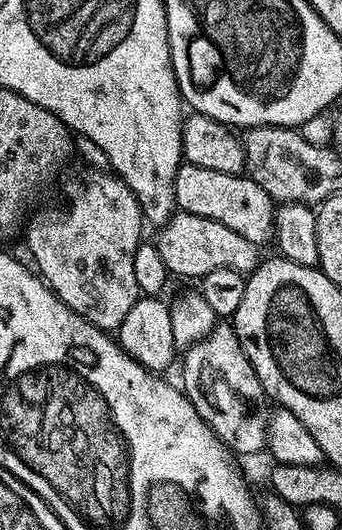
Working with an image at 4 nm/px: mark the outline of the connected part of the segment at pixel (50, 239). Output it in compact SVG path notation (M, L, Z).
M85 167L75 172L61 187L65 207L58 211L39 208L29 219L25 239L37 262L40 278L48 283L58 299L109 333L120 327L131 305L142 298L135 281L135 253L143 242L143 216L129 186L116 174L105 171Z

